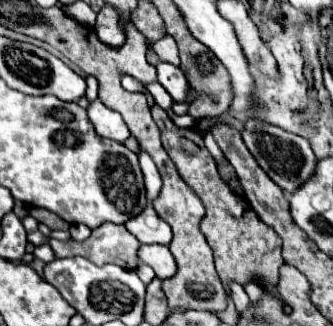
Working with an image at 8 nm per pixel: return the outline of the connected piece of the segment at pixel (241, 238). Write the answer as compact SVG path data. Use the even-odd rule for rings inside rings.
M152 105L152 117L160 129L162 145L170 159L174 161L180 177L186 181L186 185L200 197L200 201L206 207L206 215L200 221L200 231L204 233L208 245L214 251L214 263L216 271L224 283L226 293L230 295L230 281L236 281L240 285L256 283L268 293L278 293L278 269L284 265L284 259L280 255L282 241L276 235L274 229L270 229L266 223L258 219L258 215L252 211L250 203L236 195L226 181L216 171L214 159L204 147L204 137L196 133L194 129L180 129L172 123L168 113L160 109L158 105Z

